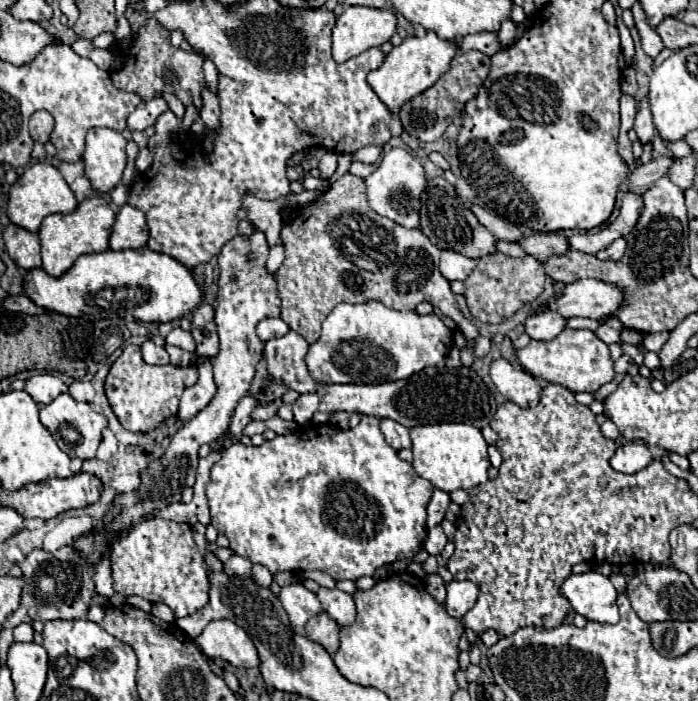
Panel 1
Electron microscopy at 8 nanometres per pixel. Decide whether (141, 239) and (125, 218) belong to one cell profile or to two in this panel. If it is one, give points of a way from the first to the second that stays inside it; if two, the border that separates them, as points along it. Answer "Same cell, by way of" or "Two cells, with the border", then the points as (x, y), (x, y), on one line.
Same cell, by way of (129, 231)

